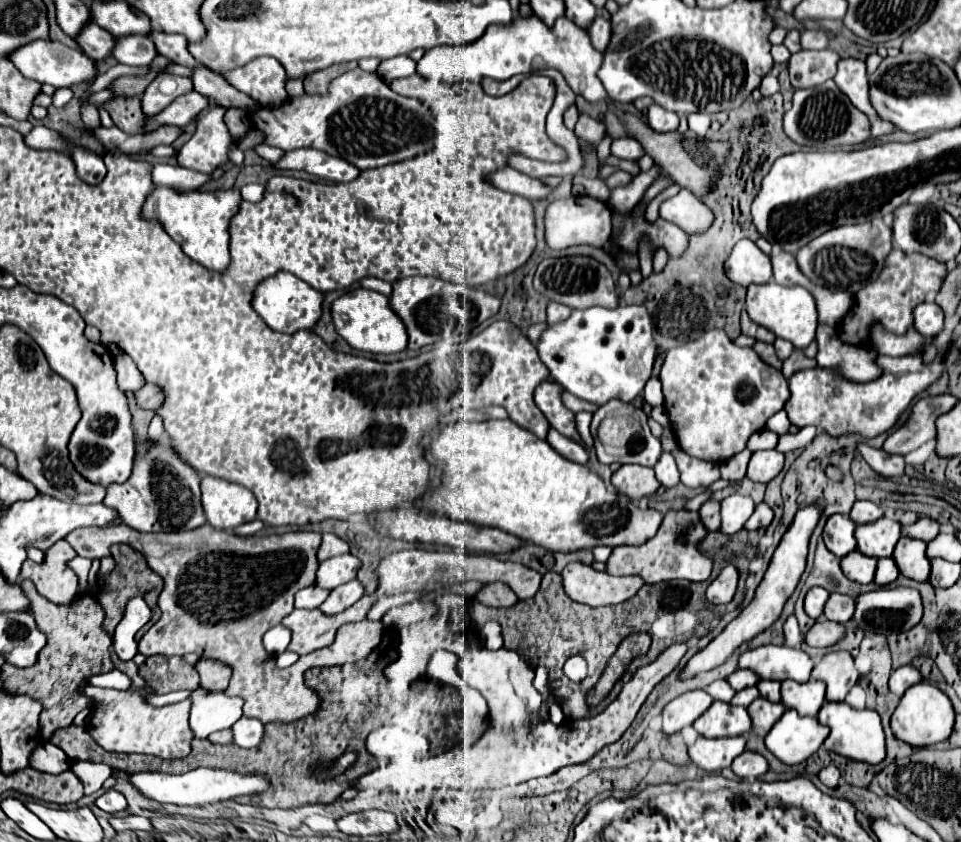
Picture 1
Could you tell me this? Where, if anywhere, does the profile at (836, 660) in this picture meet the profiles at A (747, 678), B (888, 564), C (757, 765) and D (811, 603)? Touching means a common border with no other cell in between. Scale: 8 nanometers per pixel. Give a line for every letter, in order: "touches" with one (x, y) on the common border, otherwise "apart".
A: apart
B: apart
C: apart
D: apart

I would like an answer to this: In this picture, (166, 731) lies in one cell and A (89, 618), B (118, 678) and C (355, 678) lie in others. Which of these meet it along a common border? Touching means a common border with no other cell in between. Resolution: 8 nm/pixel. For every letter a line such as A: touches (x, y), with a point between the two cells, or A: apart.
A: touches (88, 695)
B: touches (109, 687)
C: touches (138, 753)

